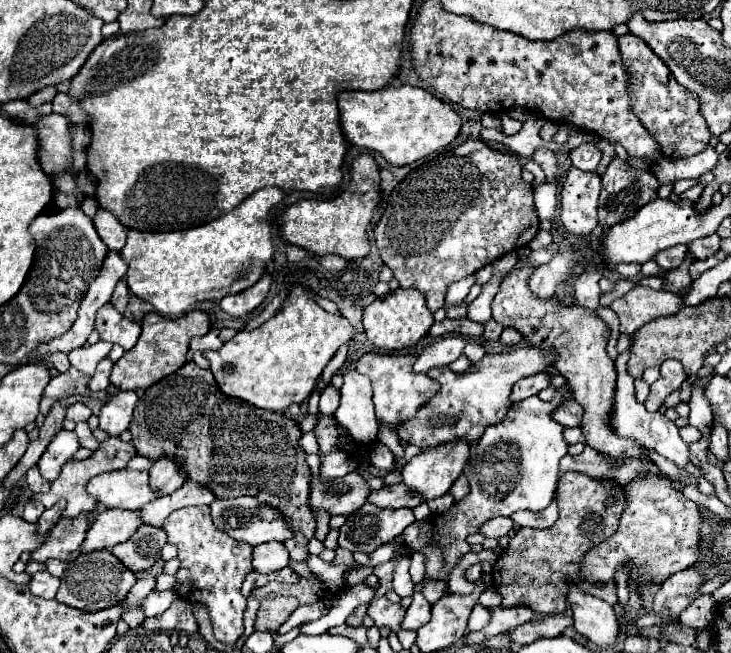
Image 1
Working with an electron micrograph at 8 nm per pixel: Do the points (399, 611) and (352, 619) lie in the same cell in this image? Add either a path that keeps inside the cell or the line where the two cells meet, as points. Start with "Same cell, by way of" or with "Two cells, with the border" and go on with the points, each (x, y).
Two cells, with the border (368, 604), (367, 614), (374, 620), (374, 625)

